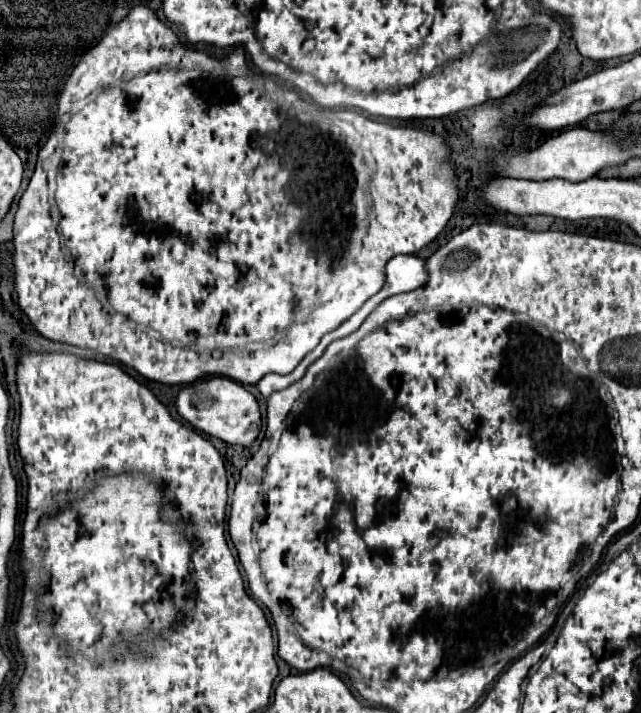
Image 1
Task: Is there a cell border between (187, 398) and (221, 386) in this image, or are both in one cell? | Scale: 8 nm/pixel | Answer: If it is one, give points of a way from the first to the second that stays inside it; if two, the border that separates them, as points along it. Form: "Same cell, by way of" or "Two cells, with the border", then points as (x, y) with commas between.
Same cell, by way of (186, 396)

